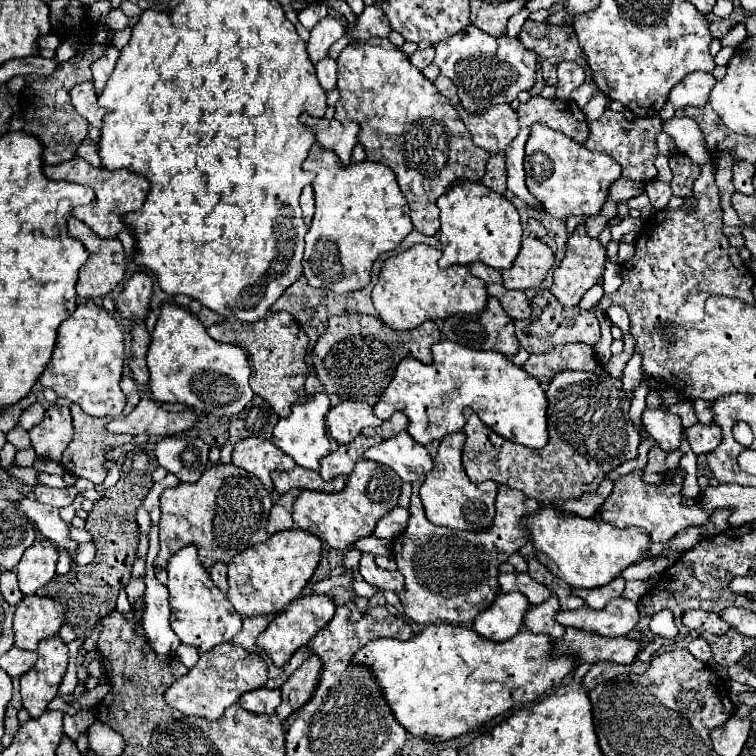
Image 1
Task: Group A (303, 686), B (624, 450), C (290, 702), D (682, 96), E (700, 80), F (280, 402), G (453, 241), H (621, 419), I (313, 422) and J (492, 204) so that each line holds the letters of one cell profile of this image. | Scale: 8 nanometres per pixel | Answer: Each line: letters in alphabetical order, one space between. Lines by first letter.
A C
B H
D E
F
G J
I

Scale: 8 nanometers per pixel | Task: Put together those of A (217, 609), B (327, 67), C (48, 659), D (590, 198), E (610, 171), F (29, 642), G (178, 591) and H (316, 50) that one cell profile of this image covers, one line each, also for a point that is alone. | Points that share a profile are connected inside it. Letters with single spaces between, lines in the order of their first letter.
A G
B
C
D E
F
H

